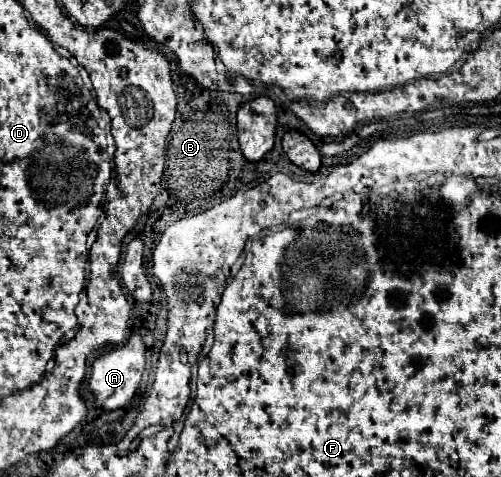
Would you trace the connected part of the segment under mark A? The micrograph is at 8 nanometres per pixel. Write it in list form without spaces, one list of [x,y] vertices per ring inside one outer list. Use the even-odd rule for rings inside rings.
[[[134,333],[126,345],[120,345],[116,349],[112,349],[110,353],[98,357],[94,363],[92,363],[92,369],[90,369],[90,379],[88,379],[88,389],[90,393],[94,395],[96,403],[100,409],[104,411],[116,411],[116,409],[122,409],[126,407],[136,389],[138,389],[138,383],[142,379],[142,371],[144,371],[144,355],[142,355],[142,337],[138,333]]]

